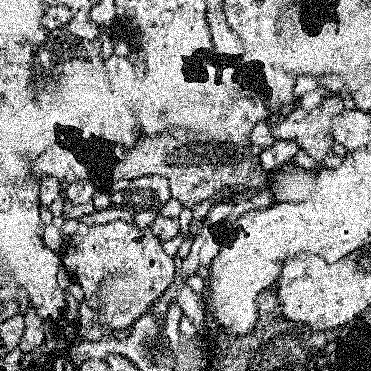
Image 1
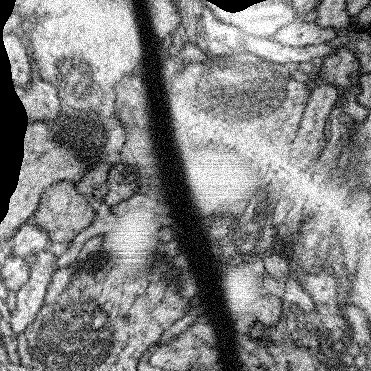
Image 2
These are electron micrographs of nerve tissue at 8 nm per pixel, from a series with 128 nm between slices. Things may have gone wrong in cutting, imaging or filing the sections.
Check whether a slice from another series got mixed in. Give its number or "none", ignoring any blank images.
none

